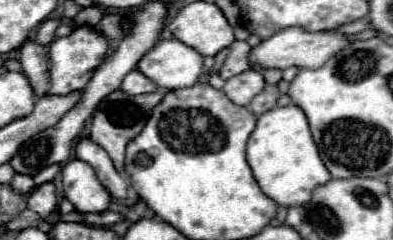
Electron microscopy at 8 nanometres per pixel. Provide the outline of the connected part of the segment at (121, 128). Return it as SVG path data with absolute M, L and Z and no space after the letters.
M159 88L155 94L141 94L141 96L133 96L123 90L115 90L97 104L97 110L93 112L89 138L109 152L109 156L119 172L125 172L125 146L127 146L127 142L133 140L143 130L151 110L165 98L165 94L167 94L167 90L163 90L163 88Z

